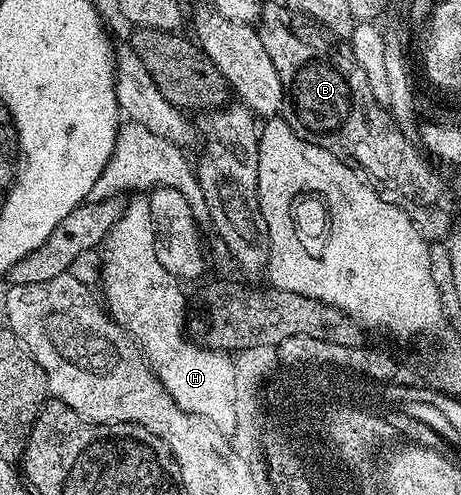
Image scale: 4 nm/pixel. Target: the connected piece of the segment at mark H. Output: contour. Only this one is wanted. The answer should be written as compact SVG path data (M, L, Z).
M146 201L136 206L128 205L121 220L109 232L101 247L101 286L106 309L115 323L132 338L143 353L147 366L155 374L155 379L173 396L173 400L185 412L199 414L212 420L219 410L231 410L231 360L232 355L222 350L209 350L189 340L185 327L189 317L189 298L183 295L180 279L174 278L165 268L161 268L161 260L157 260L155 247L155 225Z

